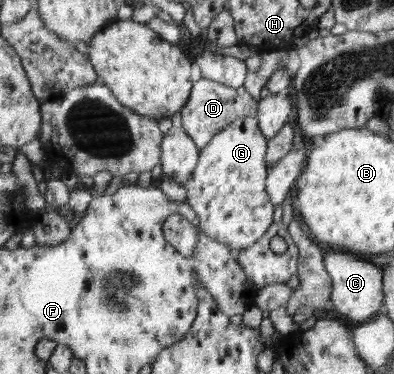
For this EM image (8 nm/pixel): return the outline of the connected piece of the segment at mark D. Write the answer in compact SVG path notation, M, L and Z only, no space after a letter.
M204 76L193 83L191 99L181 111L184 130L196 142L200 150L206 148L216 134L223 132L228 125L240 118L257 118L259 103L254 102L252 94L242 85L240 88L222 84Z

